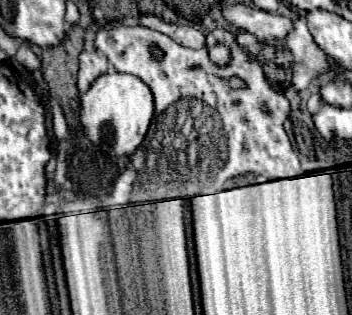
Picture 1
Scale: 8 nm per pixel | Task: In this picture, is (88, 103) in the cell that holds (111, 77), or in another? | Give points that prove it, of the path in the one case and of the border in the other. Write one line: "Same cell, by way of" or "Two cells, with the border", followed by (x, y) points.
Same cell, by way of (102, 93)

